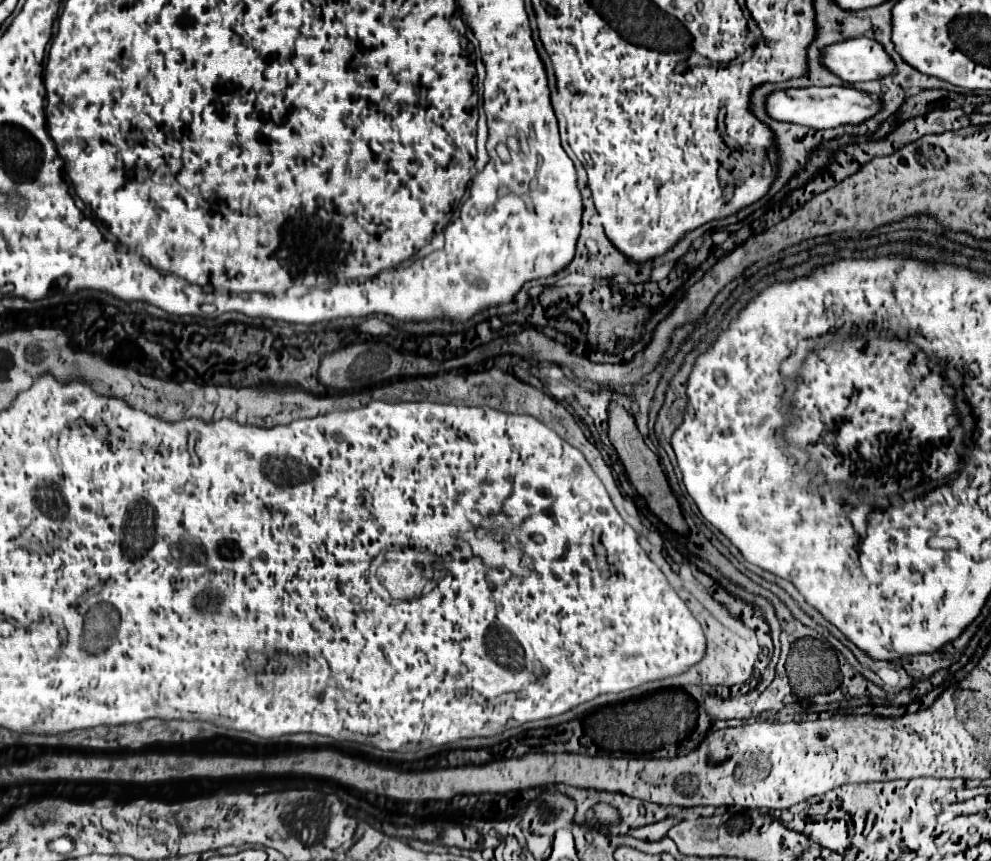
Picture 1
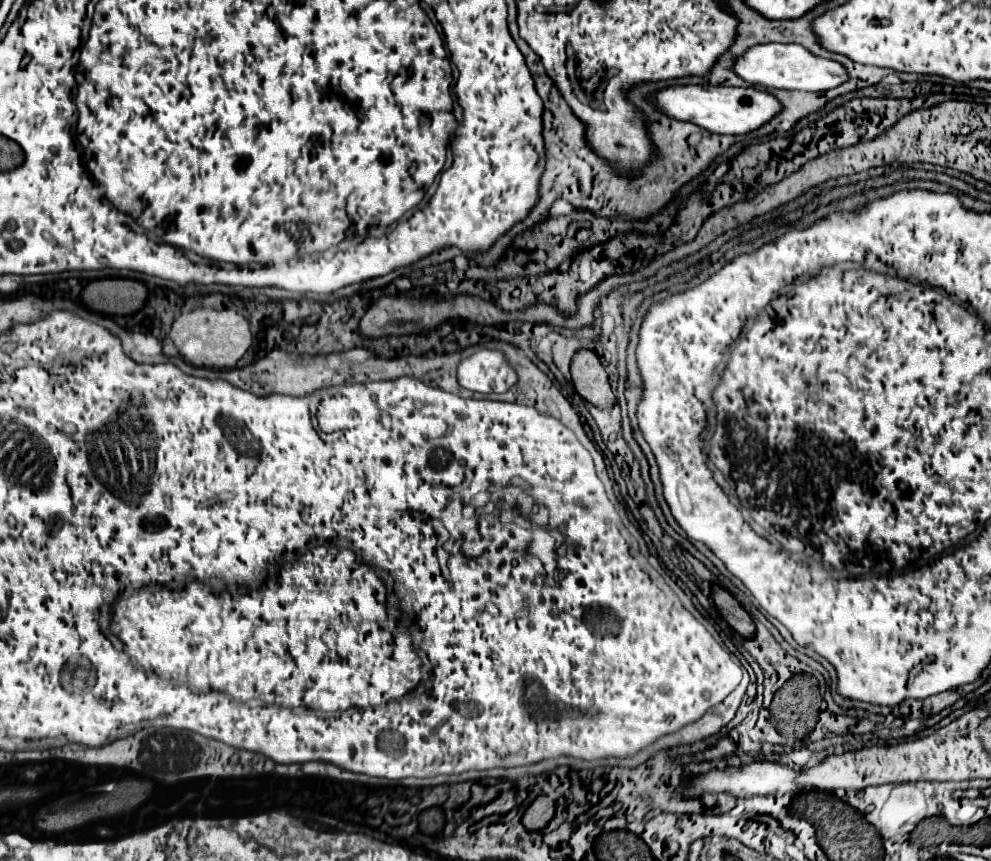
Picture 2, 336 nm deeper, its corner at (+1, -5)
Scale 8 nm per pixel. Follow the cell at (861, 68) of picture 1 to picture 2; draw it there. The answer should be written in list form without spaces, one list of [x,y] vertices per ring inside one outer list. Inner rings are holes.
[[[763,44],[749,48],[735,62],[733,68],[749,84],[761,84],[767,88],[783,88],[783,90],[821,92],[821,90],[837,88],[849,80],[849,72],[841,62],[815,56],[801,44]]]

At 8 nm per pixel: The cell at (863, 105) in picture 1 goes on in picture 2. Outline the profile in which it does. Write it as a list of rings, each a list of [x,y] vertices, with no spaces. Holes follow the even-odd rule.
[[[709,84],[671,86],[655,94],[653,100],[667,116],[693,122],[715,134],[749,134],[765,126],[783,110],[781,100],[769,92],[757,88],[729,88],[729,86],[709,86]]]

